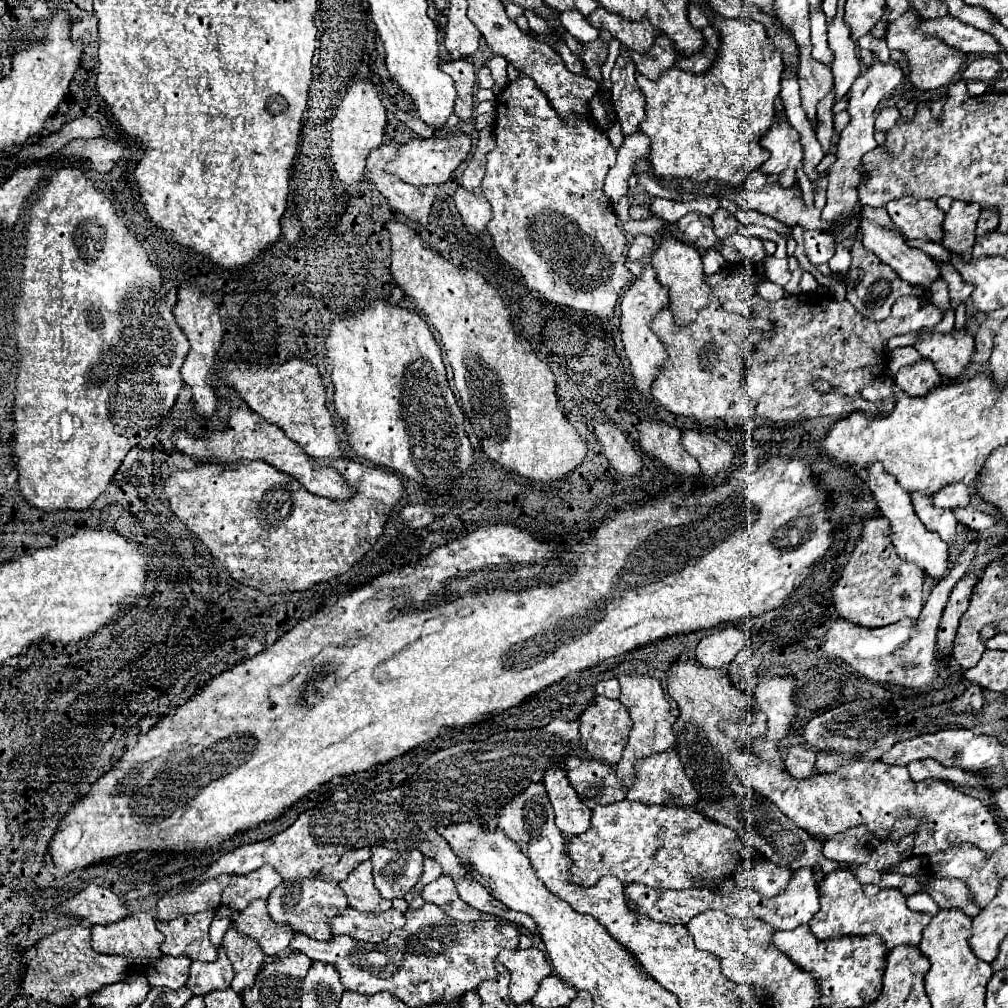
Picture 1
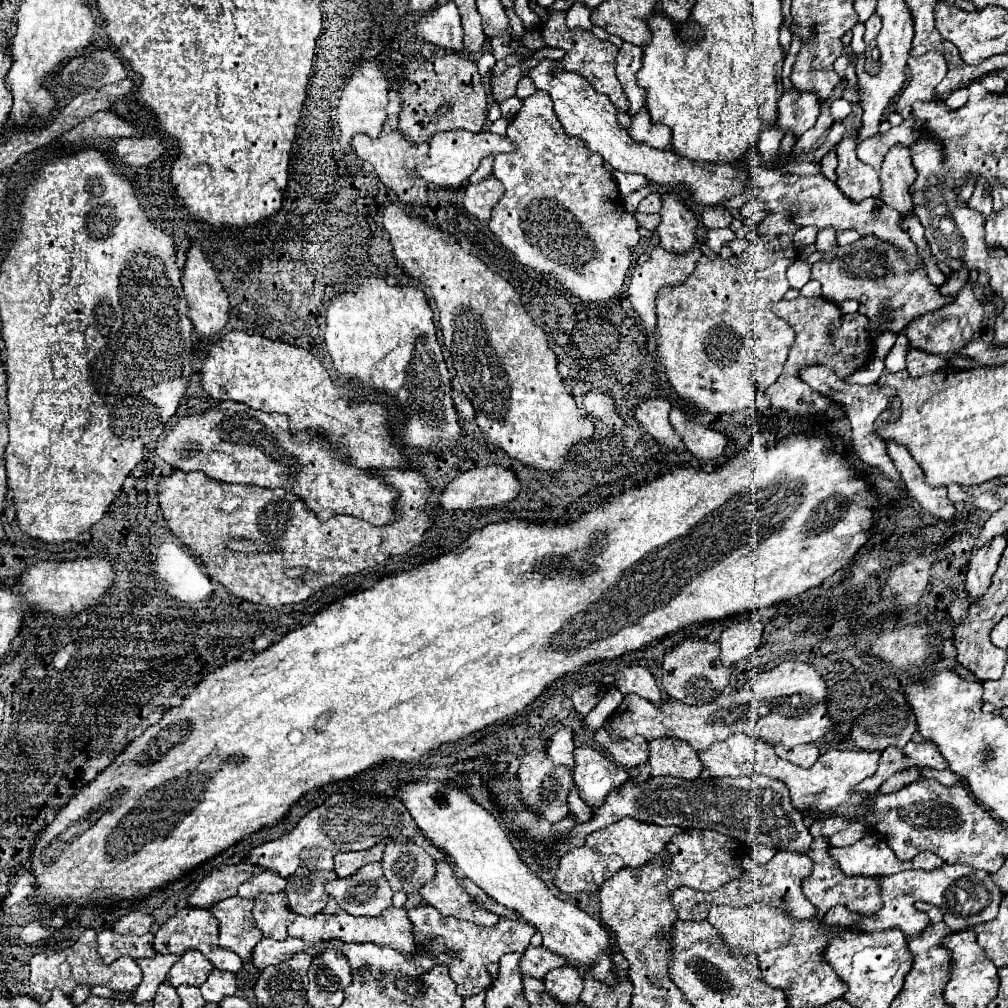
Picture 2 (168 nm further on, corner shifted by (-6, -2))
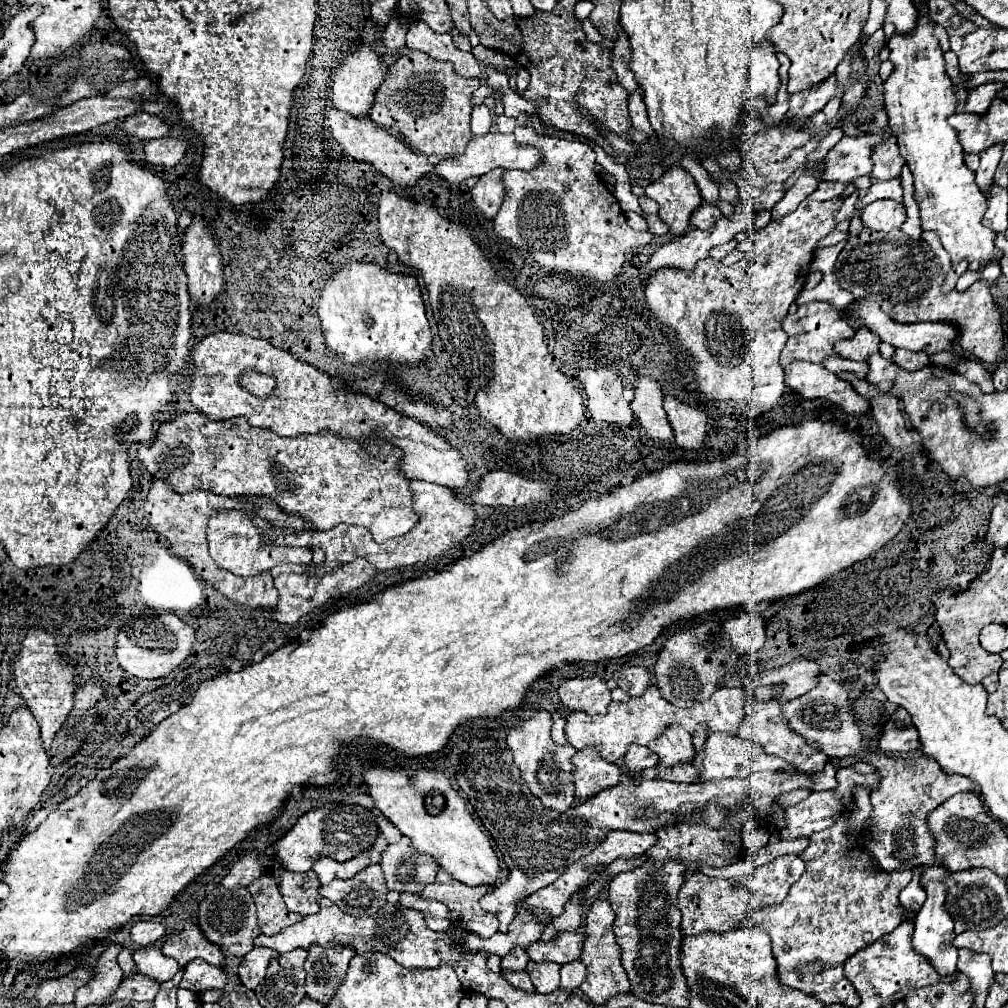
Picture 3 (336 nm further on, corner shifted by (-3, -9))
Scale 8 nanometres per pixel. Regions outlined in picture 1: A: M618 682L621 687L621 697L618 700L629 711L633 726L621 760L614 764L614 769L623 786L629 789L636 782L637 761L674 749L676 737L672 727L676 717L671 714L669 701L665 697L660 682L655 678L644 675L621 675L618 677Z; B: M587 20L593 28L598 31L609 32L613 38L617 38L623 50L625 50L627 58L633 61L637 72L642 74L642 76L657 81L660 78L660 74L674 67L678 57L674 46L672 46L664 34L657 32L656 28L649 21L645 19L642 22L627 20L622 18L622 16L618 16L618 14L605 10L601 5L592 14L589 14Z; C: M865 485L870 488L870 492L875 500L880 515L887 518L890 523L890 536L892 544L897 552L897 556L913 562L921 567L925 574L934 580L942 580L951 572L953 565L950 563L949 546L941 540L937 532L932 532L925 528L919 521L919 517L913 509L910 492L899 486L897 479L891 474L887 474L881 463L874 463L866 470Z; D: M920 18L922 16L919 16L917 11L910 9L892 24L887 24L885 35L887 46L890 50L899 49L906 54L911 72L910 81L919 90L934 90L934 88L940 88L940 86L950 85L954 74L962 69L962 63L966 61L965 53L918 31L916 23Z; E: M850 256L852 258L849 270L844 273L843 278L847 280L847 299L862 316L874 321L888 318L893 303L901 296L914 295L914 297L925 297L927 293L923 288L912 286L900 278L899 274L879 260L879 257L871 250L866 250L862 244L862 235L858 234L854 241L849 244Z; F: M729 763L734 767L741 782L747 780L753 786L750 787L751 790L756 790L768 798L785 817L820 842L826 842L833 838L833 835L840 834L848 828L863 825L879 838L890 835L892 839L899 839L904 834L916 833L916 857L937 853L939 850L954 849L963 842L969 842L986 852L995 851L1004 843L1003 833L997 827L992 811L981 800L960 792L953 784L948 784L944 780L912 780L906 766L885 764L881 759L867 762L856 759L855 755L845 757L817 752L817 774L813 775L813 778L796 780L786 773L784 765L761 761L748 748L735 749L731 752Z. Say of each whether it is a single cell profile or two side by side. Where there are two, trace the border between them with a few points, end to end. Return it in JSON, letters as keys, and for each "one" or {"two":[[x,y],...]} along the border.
{"A":"one","B":{"two":[[657,32],[652,47],[647,54],[641,54],[627,48],[625,50]]},"C":"one","D":"one","E":"one","F":"one"}

